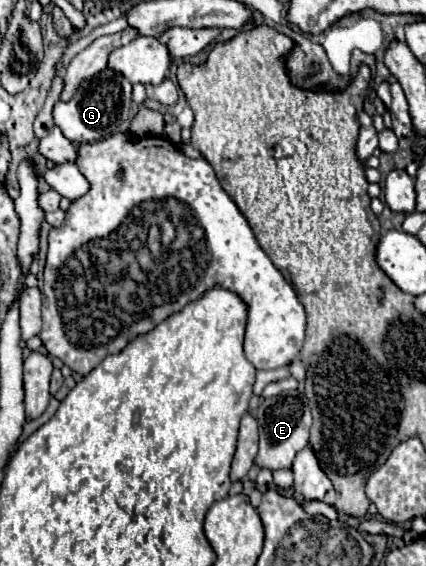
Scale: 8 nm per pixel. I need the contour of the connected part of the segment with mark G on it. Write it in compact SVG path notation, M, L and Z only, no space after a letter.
M102 70L100 74L84 80L76 90L70 102L56 102L54 104L54 122L60 126L62 134L74 142L94 142L102 140L114 132L128 120L132 104L132 84L112 70Z

